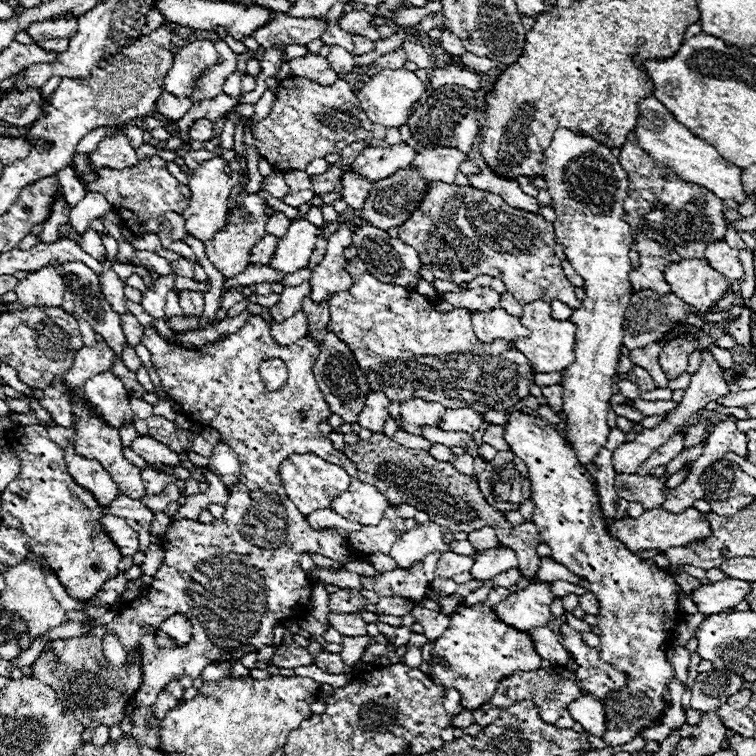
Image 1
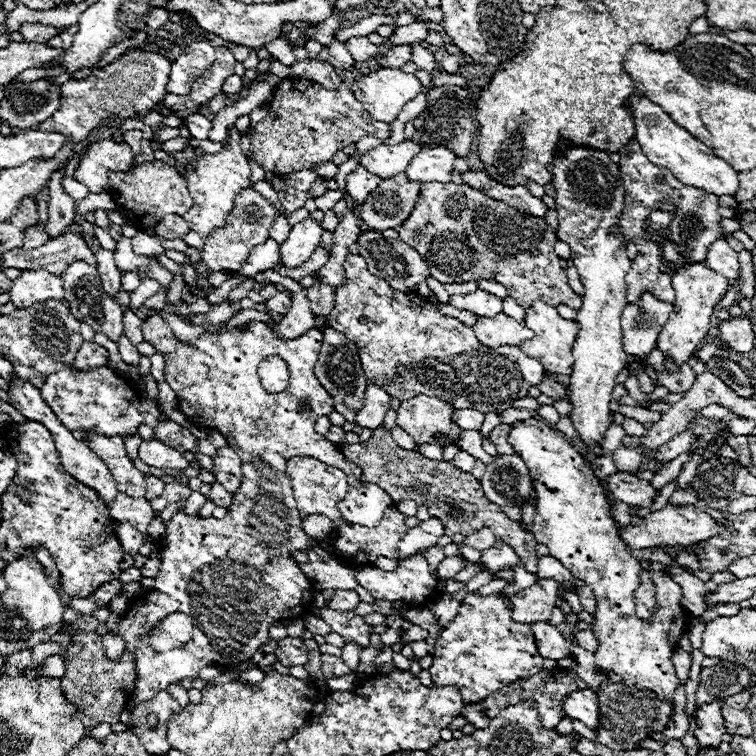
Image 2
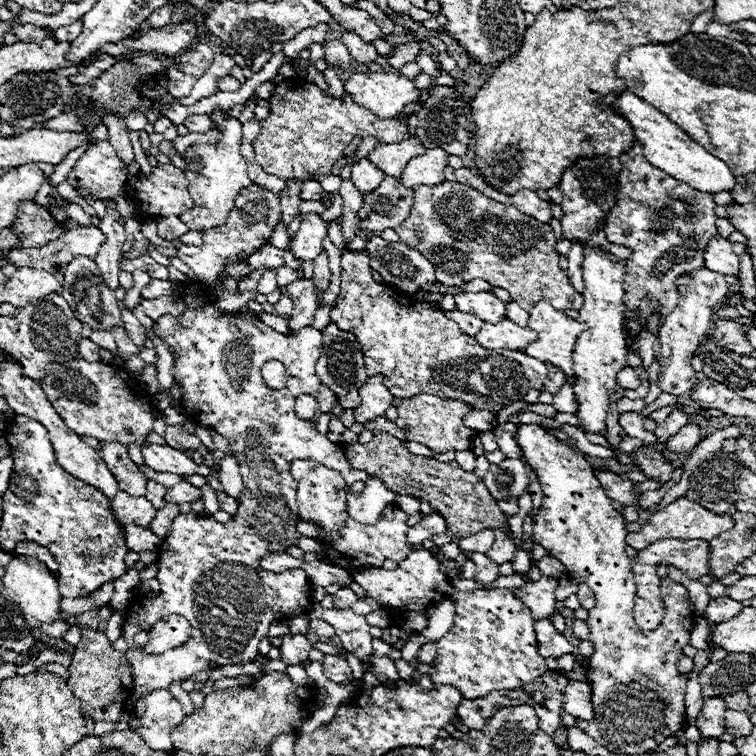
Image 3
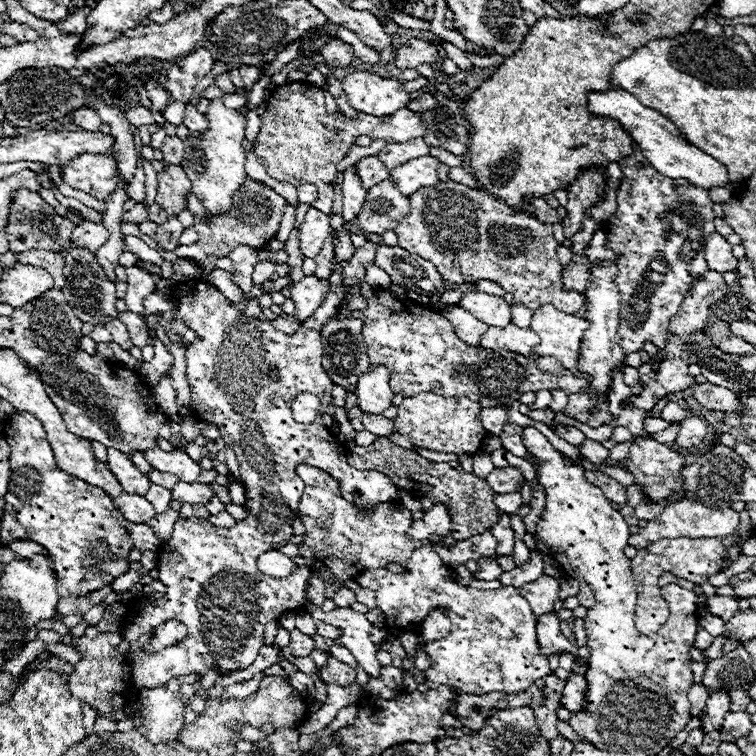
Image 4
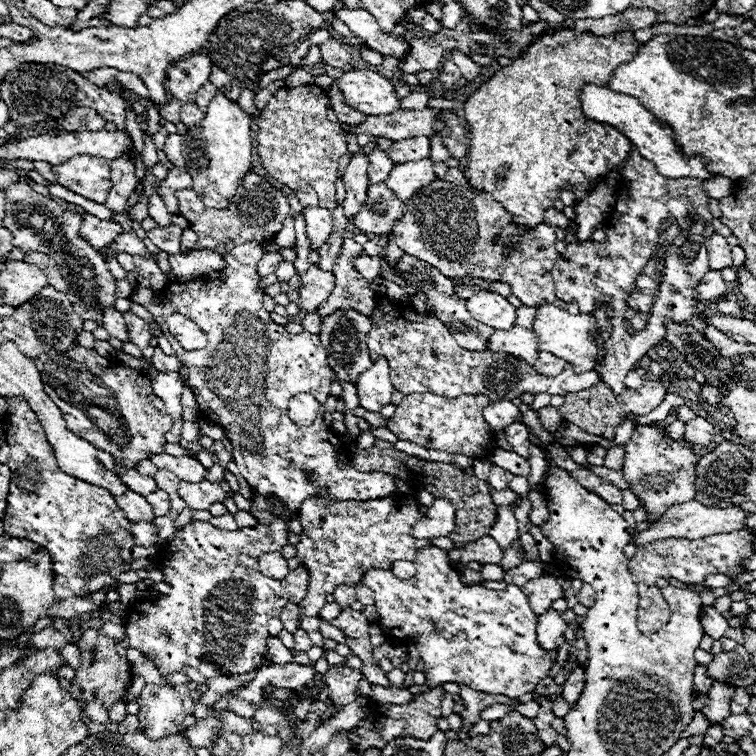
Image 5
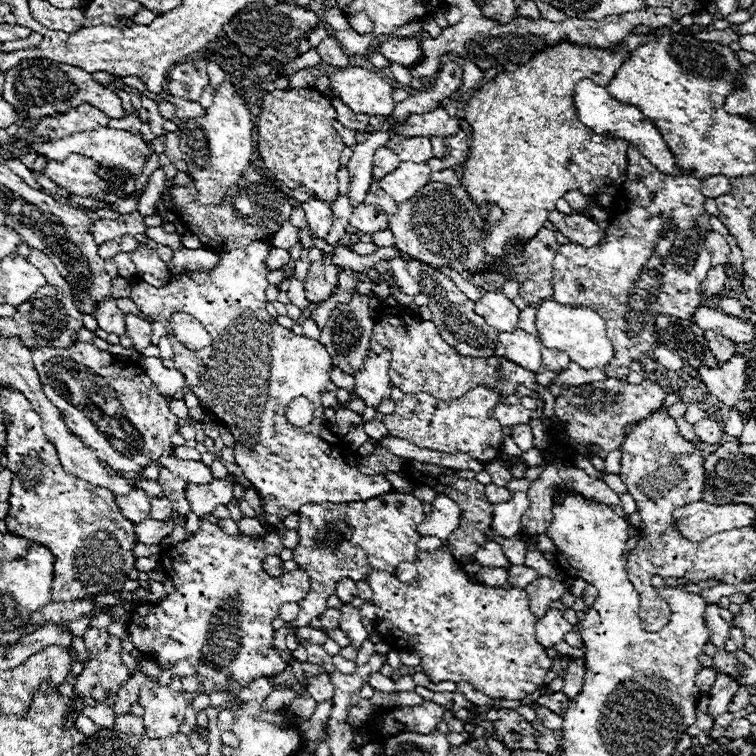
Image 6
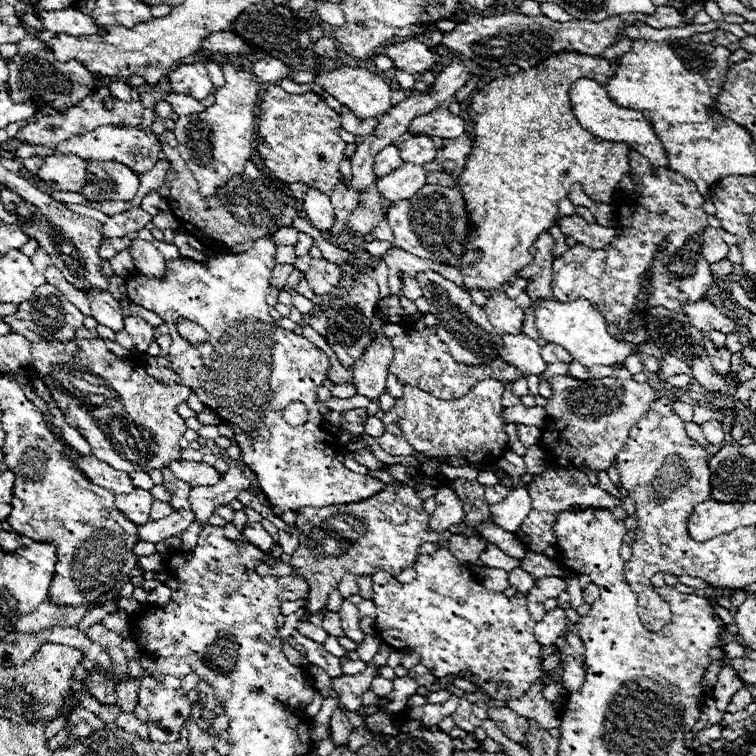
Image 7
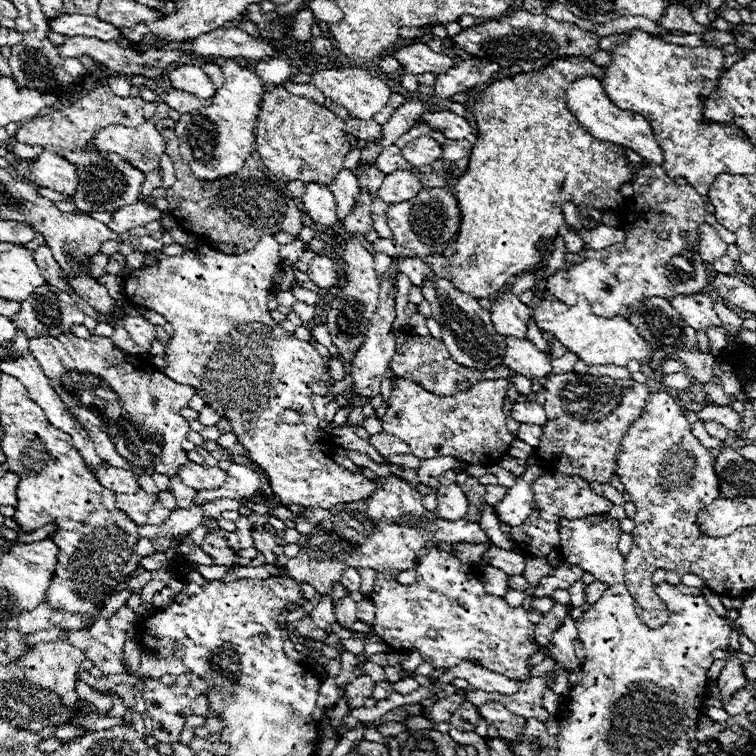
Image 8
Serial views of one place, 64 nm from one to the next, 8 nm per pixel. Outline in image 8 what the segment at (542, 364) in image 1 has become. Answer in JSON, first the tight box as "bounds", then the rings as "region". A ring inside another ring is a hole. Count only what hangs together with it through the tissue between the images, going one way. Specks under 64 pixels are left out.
{"bounds":[534,296,650,366],"region":[[[580,296],[574,306],[568,306],[560,300],[540,300],[534,306],[534,322],[542,332],[554,336],[558,342],[564,344],[566,350],[576,354],[588,366],[596,364],[626,366],[626,362],[632,358],[638,360],[640,364],[646,364],[650,360],[648,342],[636,332],[636,328],[628,320],[624,320],[622,316],[614,318],[596,316],[584,296]]]}

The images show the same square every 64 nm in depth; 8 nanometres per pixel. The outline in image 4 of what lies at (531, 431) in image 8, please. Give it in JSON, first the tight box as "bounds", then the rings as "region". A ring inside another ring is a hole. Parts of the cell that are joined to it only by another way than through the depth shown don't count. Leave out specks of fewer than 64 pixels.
{"bounds":[500,424,528,458],"region":[[[506,424],[502,434],[500,434],[500,442],[502,442],[502,448],[512,452],[514,456],[518,458],[528,458],[528,452],[522,444],[522,426],[516,426],[516,424]]]}

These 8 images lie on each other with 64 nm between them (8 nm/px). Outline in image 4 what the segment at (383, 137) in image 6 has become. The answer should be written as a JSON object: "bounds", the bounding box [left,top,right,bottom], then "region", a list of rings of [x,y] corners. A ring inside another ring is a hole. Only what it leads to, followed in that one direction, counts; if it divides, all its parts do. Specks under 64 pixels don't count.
{"bounds":[342,166,366,224],"region":[[[350,166],[346,172],[344,172],[344,180],[342,180],[342,194],[344,194],[344,220],[346,224],[352,224],[356,220],[356,214],[360,212],[362,204],[364,204],[364,198],[366,198],[366,190],[362,188],[356,172],[354,172],[354,166]]]}

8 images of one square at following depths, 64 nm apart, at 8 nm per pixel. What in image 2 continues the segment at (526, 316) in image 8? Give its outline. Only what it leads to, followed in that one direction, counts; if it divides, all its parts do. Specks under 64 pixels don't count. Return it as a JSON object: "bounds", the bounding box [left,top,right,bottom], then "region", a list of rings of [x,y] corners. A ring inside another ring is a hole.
{"bounds":[450,290,502,316],"region":[[[474,290],[470,294],[452,294],[450,306],[468,310],[476,316],[496,316],[496,312],[502,312],[502,300],[486,290]]]}

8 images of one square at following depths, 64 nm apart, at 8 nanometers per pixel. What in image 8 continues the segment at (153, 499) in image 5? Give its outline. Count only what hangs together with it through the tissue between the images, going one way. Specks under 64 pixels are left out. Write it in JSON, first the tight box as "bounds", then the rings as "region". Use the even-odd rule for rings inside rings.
{"bounds":[148,502,170,524],"region":[[[156,502],[148,512],[148,524],[162,524],[168,516],[170,516],[170,510],[164,508],[160,502]]]}

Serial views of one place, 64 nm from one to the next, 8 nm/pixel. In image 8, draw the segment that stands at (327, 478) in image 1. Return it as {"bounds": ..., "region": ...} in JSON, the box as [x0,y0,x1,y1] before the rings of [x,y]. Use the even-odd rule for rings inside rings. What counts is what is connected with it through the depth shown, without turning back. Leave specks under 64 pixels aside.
{"bounds":[286,476,492,594],"region":[[[386,476],[384,480],[376,480],[378,488],[372,496],[350,502],[338,504],[332,508],[312,508],[304,510],[302,516],[294,520],[296,530],[300,532],[300,552],[298,556],[286,562],[286,570],[290,578],[298,582],[306,582],[314,586],[318,594],[328,594],[338,582],[344,570],[348,568],[374,568],[376,572],[388,572],[396,576],[402,570],[414,568],[416,552],[424,544],[434,542],[484,542],[492,544],[486,534],[482,532],[480,524],[456,520],[436,520],[434,512],[428,512],[422,506],[422,496],[402,478]]]}

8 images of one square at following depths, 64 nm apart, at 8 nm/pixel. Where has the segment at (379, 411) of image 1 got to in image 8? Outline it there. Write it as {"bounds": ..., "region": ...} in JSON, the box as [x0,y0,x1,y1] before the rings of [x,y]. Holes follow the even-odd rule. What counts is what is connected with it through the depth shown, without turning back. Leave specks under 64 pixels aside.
{"bounds":[352,274,396,398],"region":[[[386,274],[386,280],[380,284],[380,306],[376,310],[376,318],[372,318],[370,322],[370,328],[368,328],[368,334],[366,334],[366,342],[360,346],[360,350],[356,352],[354,360],[352,360],[352,378],[354,378],[354,392],[360,394],[360,396],[366,396],[366,398],[374,398],[380,394],[380,384],[386,376],[386,370],[388,370],[388,362],[392,360],[394,352],[396,352],[396,338],[390,334],[392,330],[392,322],[396,318],[396,312],[394,312],[394,294],[396,294],[396,288],[392,288],[390,284],[390,276]]]}

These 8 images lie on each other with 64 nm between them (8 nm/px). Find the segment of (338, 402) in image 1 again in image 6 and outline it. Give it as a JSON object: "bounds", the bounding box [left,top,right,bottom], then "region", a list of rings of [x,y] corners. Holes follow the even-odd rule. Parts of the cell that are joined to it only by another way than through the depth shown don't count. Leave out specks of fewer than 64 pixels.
{"bounds":[320,296,374,374],"region":[[[354,296],[352,302],[338,304],[332,310],[330,320],[326,322],[326,326],[320,330],[320,342],[324,344],[324,348],[332,356],[332,364],[338,366],[346,374],[358,372],[364,366],[366,358],[368,358],[372,326],[374,326],[374,320],[370,316],[370,308],[368,308],[368,298],[366,296]]]}

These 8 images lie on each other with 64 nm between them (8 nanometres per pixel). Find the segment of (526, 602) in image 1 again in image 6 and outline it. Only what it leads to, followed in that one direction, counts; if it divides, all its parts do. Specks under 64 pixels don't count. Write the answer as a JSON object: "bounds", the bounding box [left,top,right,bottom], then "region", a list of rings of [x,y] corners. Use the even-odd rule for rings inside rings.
{"bounds":[524,576,566,618],"region":[[[538,576],[524,590],[528,594],[532,614],[536,618],[542,618],[548,612],[550,600],[560,600],[560,596],[566,592],[566,588],[560,580],[552,580],[552,578],[546,578],[546,576]]]}

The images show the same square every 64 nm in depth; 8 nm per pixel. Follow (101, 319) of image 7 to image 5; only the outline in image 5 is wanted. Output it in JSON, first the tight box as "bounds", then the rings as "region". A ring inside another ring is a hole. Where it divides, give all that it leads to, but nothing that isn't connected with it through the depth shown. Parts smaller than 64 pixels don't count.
{"bounds":[100,308,130,342],"region":[[[106,308],[100,326],[106,328],[108,334],[114,336],[114,338],[118,338],[120,342],[130,342],[130,336],[128,336],[128,330],[126,330],[126,324],[124,324],[122,314],[120,314],[118,310],[114,310],[114,308]]]}

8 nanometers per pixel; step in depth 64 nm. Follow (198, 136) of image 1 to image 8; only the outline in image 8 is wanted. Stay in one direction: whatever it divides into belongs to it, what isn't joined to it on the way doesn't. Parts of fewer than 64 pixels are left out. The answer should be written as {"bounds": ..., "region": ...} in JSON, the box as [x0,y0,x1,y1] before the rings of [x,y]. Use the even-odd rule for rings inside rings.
{"bounds":[160,88,202,114],"region":[[[174,88],[162,92],[160,98],[162,98],[170,108],[174,108],[174,110],[180,112],[180,114],[192,114],[192,112],[196,112],[196,110],[202,108],[202,104],[200,104],[200,100],[198,100],[196,96],[192,96],[192,94],[188,94],[188,92],[176,92]]]}

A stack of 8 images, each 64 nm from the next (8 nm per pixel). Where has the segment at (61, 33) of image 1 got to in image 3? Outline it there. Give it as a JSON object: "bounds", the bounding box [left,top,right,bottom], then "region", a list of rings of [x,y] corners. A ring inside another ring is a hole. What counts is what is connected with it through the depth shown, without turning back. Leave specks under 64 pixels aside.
{"bounds":[12,24,48,42],"region":[[[18,24],[16,28],[12,28],[12,32],[18,36],[20,42],[42,42],[48,36],[46,28],[34,24]]]}

